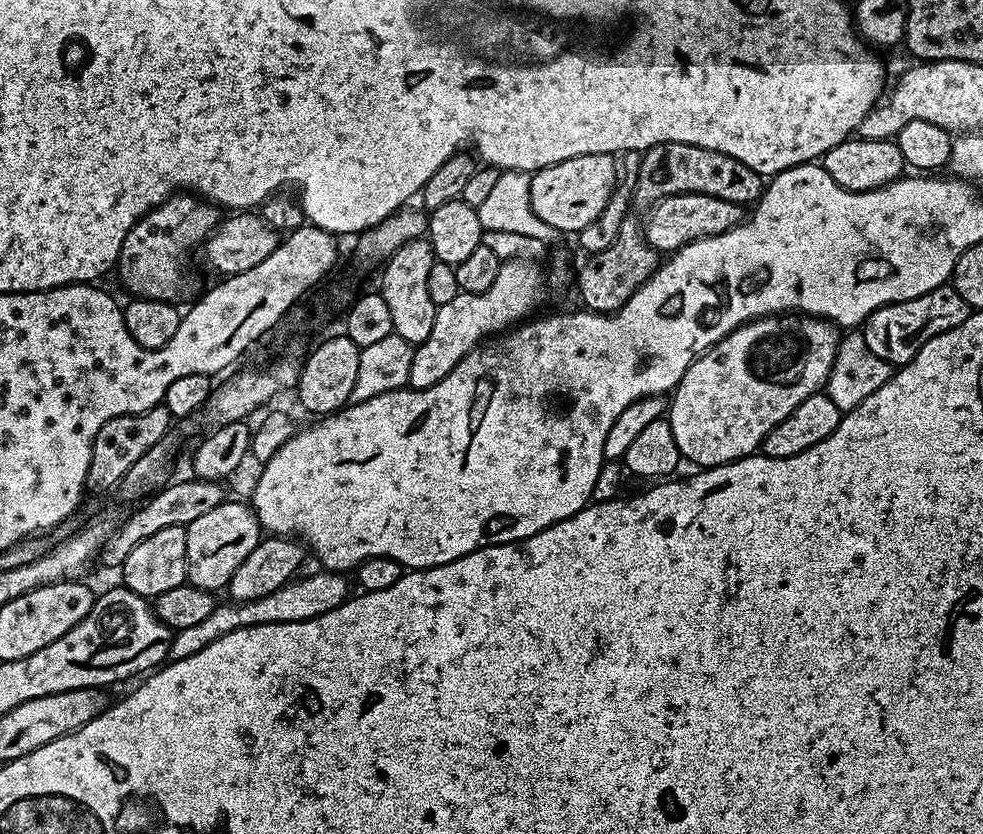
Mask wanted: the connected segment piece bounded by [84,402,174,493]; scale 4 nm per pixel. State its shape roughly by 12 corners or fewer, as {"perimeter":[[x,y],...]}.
{"perimeter":[[162,402],[110,418],[94,438],[85,489],[115,489],[169,435]]}

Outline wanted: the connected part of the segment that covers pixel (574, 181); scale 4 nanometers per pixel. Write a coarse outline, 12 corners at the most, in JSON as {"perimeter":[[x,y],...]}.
{"perimeter":[[582,154],[531,173],[530,206],[580,233],[618,183],[617,157]]}

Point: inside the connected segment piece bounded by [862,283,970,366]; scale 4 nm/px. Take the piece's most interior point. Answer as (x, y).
(895, 332)

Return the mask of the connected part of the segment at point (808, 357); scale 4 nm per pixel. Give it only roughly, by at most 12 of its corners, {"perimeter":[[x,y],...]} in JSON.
{"perimeter":[[743,324],[693,360],[666,419],[707,470],[753,455],[827,385],[837,325]]}

